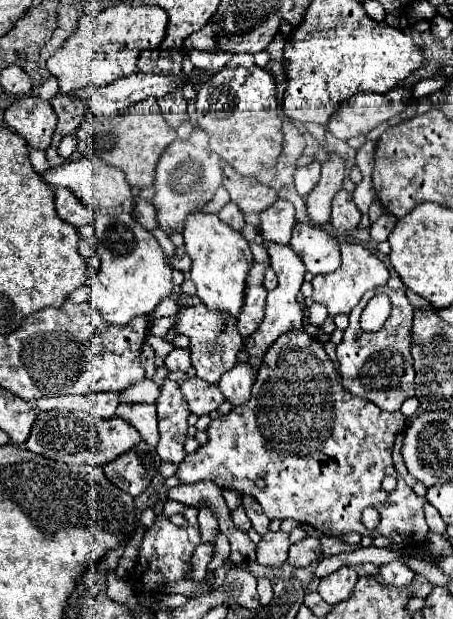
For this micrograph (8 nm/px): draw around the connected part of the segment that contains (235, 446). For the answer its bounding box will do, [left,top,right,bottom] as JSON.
[176,331,428,549]

